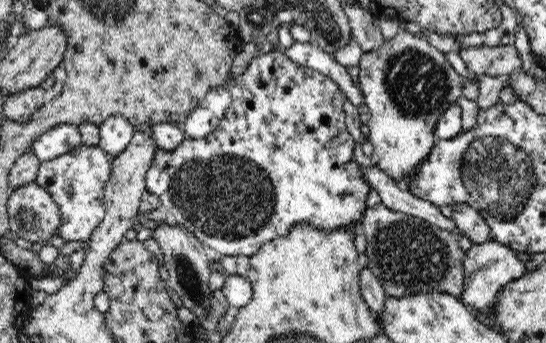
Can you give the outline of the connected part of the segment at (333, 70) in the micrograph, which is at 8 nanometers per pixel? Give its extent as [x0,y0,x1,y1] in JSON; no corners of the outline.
[284,42,365,107]

